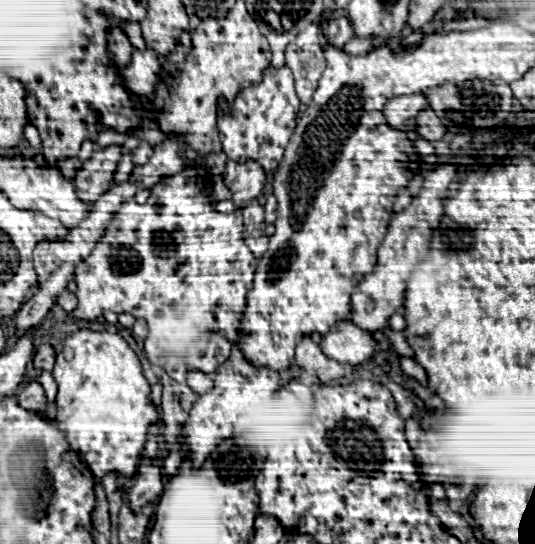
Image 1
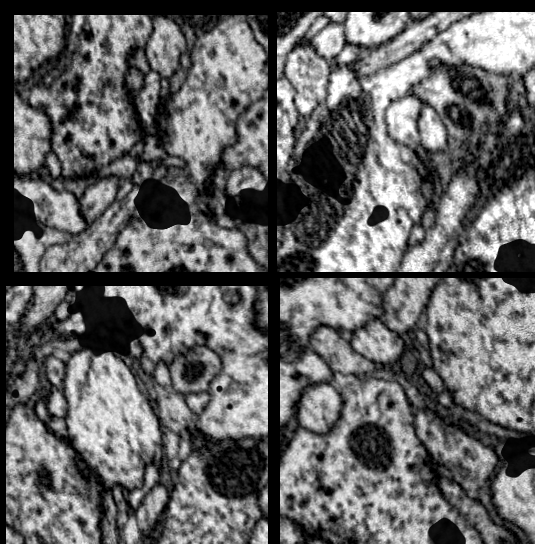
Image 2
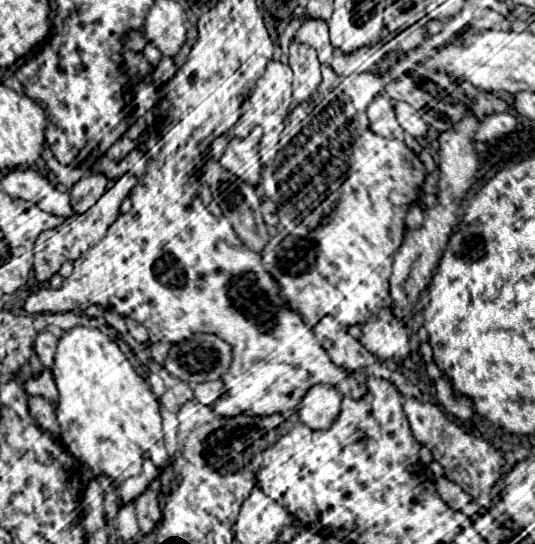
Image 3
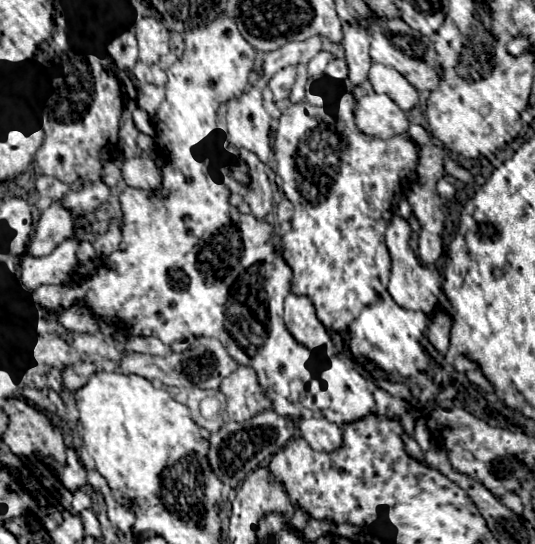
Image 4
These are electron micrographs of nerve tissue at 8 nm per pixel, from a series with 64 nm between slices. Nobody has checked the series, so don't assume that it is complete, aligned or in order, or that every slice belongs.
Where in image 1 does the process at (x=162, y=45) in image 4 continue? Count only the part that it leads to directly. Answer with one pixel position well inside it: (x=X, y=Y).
(x=168, y=17)

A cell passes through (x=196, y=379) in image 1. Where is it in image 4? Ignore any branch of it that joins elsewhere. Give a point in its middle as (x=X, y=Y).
(x=244, y=398)

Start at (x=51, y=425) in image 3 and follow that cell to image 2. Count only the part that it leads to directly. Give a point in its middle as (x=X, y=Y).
(x=58, y=426)

